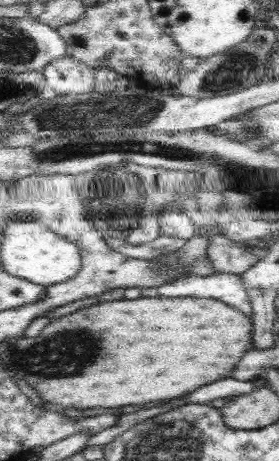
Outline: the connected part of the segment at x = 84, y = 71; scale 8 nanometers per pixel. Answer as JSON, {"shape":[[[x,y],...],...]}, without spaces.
{"shape":[[[67,55],[50,60],[41,72],[47,93],[58,96],[87,94],[95,86],[94,72]]]}

